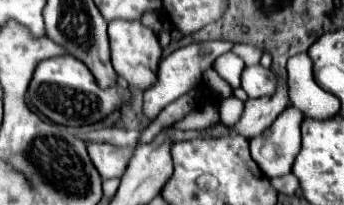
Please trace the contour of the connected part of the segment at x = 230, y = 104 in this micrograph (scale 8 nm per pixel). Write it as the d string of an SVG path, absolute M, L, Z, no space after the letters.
M231 96L231 98L221 102L221 122L223 124L227 124L227 126L235 124L241 112L243 112L243 102L239 98Z

